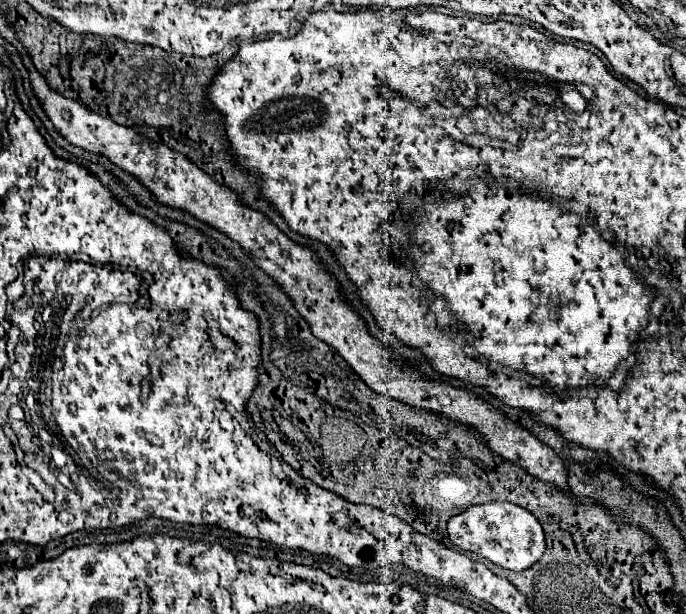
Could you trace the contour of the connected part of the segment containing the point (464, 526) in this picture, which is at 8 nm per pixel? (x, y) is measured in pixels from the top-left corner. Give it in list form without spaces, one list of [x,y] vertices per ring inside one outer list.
[[[476,505],[458,513],[448,521],[450,541],[470,553],[476,553],[494,565],[510,571],[524,571],[532,567],[546,549],[544,533],[536,517],[520,505]]]

